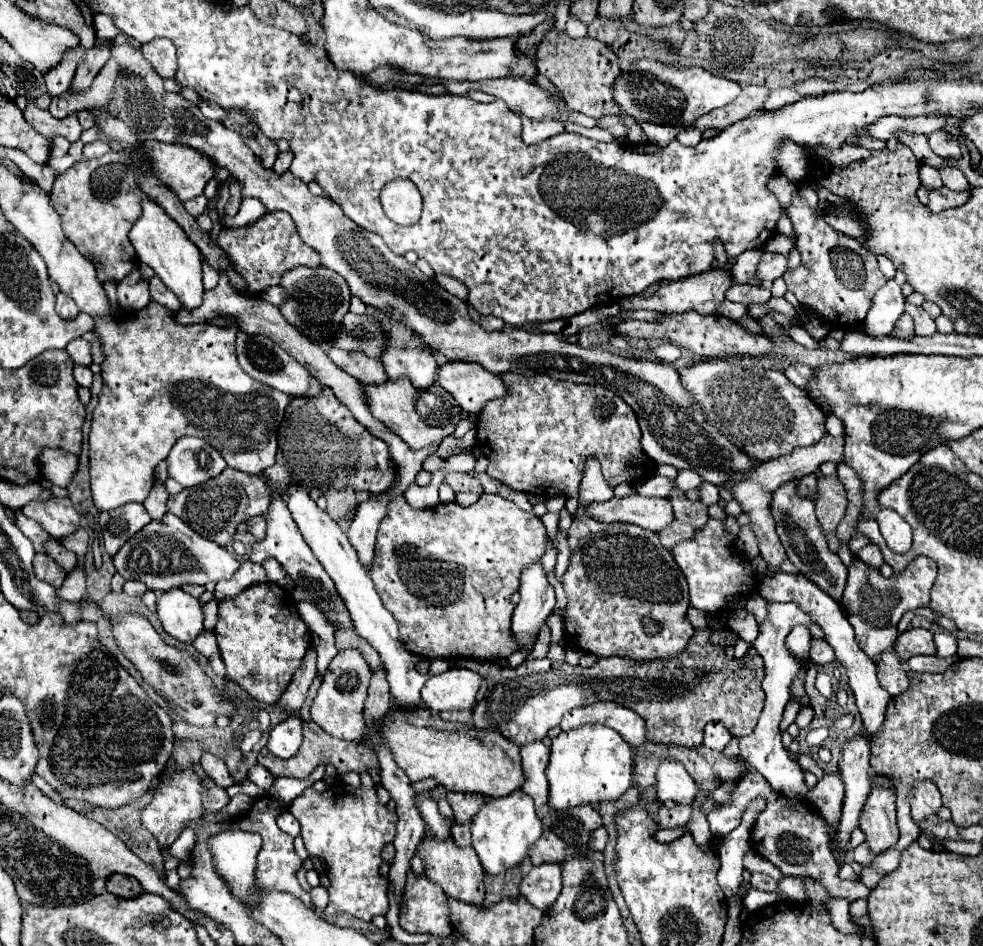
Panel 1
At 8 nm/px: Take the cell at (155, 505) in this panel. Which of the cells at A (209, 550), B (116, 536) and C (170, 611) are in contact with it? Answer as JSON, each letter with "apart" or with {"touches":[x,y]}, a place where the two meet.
{"A":{"touches":[161,518]},"B":{"touches":[147,511]},"C":"apart"}

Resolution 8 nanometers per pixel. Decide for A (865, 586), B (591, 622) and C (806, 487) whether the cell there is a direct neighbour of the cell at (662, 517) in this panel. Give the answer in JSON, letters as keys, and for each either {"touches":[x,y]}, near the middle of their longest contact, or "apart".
{"A":"apart","B":{"touches":[616,521]},"C":"apart"}

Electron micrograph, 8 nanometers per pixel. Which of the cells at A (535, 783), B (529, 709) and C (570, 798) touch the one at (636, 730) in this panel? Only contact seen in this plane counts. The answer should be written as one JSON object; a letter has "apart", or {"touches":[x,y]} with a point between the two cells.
{"A":"apart","B":{"touches":[614,702]},"C":{"touches":[607,727]}}

